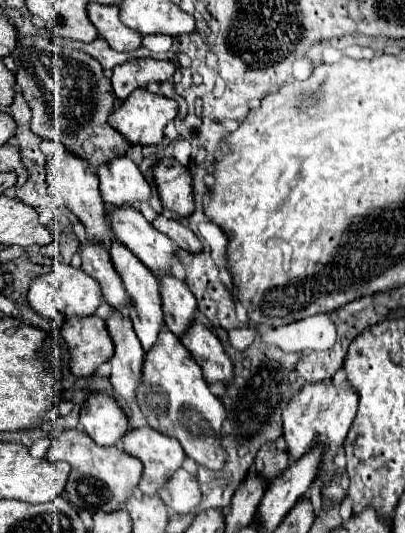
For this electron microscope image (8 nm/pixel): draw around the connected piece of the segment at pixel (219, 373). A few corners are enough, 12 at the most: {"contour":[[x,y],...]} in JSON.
{"contour":[[199,319],[183,345],[207,383],[229,385],[233,361]]}

